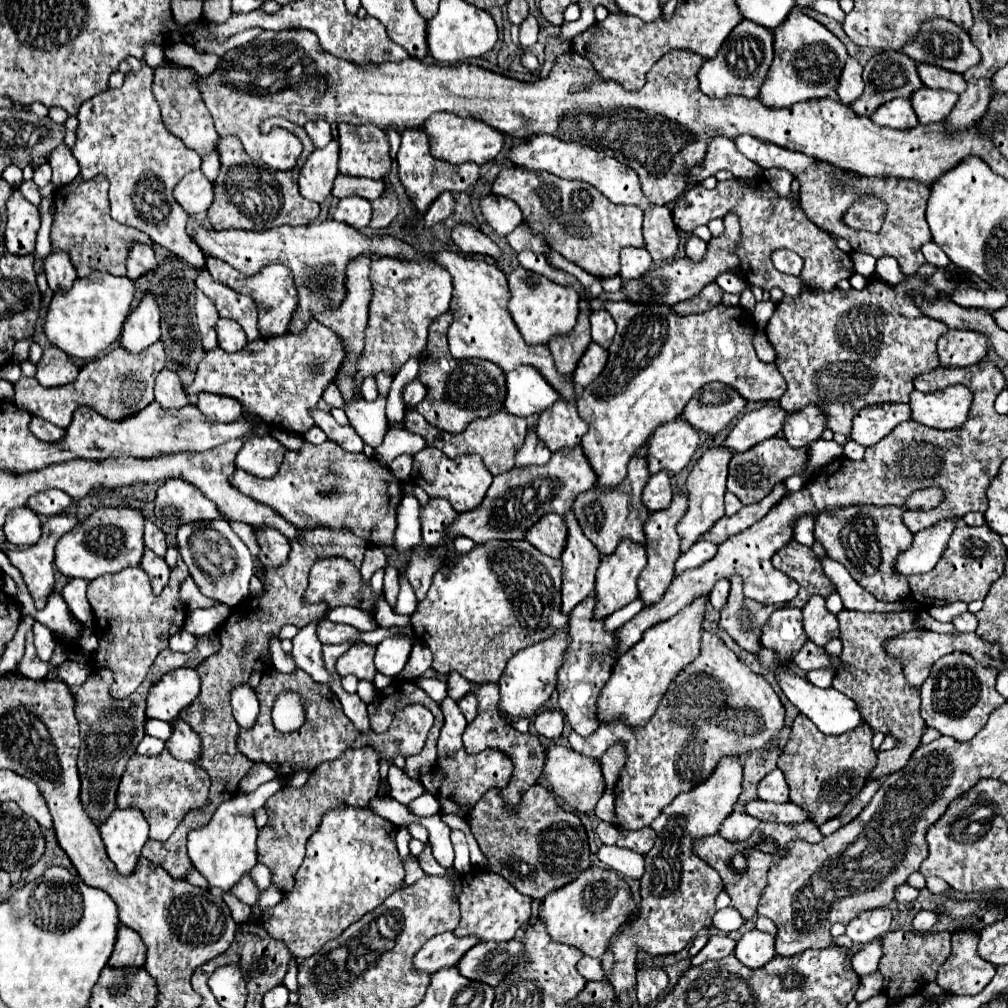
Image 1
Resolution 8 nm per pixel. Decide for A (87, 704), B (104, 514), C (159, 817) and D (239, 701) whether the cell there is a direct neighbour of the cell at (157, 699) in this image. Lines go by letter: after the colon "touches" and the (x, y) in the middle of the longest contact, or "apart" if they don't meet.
A: touches (159, 681)
B: apart
C: apart
D: apart

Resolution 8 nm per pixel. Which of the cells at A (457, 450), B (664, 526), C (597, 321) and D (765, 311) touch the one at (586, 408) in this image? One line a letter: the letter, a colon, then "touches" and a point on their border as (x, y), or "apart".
A: apart
B: apart
C: touches (615, 323)
D: touches (754, 320)

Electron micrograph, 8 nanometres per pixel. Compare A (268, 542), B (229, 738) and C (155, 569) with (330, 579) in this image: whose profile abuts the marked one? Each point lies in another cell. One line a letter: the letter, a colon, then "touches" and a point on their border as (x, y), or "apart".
A: apart
B: touches (310, 572)
C: apart

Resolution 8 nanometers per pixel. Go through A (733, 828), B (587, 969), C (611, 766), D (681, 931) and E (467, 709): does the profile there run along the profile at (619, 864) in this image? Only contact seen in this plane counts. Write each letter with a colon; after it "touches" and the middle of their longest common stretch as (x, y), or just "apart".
A: apart
B: apart
C: apart
D: touches (644, 866)
E: apart

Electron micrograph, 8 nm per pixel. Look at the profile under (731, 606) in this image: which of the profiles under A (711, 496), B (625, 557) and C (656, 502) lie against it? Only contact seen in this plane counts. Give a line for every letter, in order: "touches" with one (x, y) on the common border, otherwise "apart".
A: apart
B: apart
C: apart

